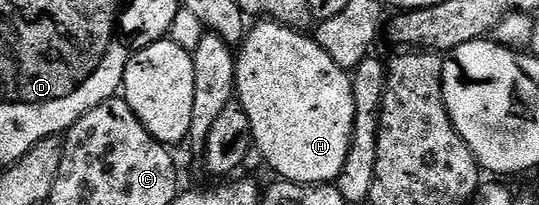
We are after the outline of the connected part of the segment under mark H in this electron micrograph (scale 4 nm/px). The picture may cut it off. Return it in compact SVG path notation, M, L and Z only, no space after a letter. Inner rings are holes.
M260 22L256 29L249 31L245 35L244 43L239 45L236 58L236 94L235 99L246 110L250 118L250 130L252 131L252 142L255 151L264 155L264 160L277 173L281 180L292 180L295 184L332 184L339 181L342 170L346 166L346 158L350 150L352 141L352 131L354 130L354 90L352 89L351 75L345 69L338 67L334 58L322 50L322 46L316 44L311 35L296 32L292 28L283 28L281 24L275 22Z

